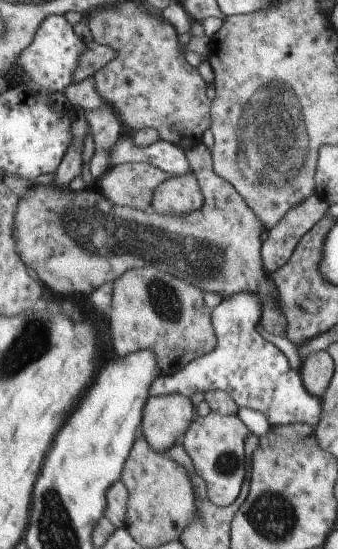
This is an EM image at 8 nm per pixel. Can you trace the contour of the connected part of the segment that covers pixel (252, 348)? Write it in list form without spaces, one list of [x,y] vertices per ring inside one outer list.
[[[241,293],[224,299],[213,310],[214,327],[218,333],[218,347],[204,357],[198,357],[189,366],[174,375],[160,375],[150,387],[150,397],[161,395],[184,395],[194,397],[196,393],[210,390],[226,391],[232,395],[239,407],[263,413],[269,425],[310,423],[316,428],[321,423],[322,400],[309,393],[301,373],[294,371],[286,355],[258,329],[262,319],[262,299],[254,293]]]

